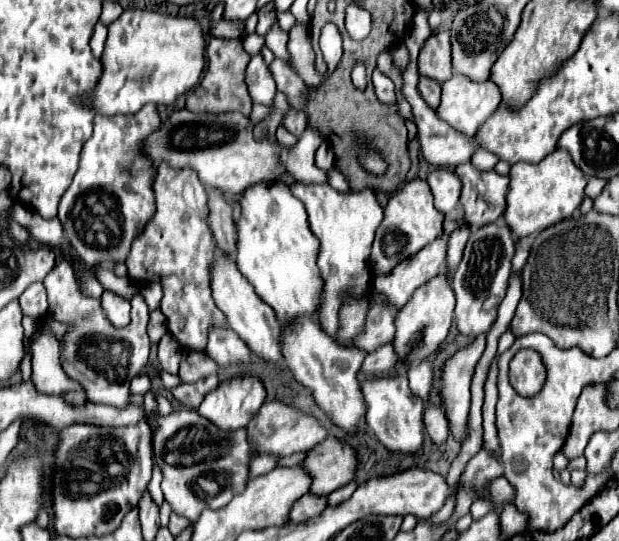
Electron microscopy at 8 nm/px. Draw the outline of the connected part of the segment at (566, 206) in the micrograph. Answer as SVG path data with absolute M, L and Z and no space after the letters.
M561 149L549 153L537 165L517 163L509 171L509 191L503 221L517 239L541 233L553 223L559 223L561 219L569 219L573 215L573 211L581 205L585 185L587 179L581 175L581 169L571 161L571 155Z

